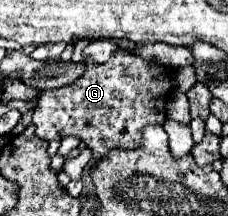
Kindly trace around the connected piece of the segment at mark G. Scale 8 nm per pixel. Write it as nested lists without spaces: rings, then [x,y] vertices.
[[[118,48],[104,64],[88,56],[84,58],[84,74],[76,82],[40,92],[32,112],[36,136],[46,142],[78,136],[92,152],[94,160],[102,160],[114,148],[136,150],[142,144],[144,126],[166,122],[166,104],[174,88],[176,80],[172,66],[146,62],[128,48]]]

